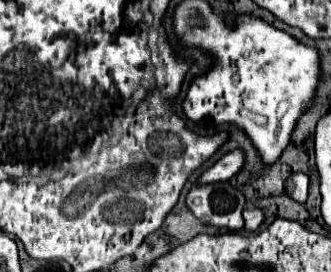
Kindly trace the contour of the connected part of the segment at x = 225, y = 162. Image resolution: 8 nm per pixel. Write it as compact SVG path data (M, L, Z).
M231 151L231 153L223 155L219 161L215 161L215 165L205 169L197 179L197 185L227 181L241 169L241 165L243 165L243 153L241 151Z

